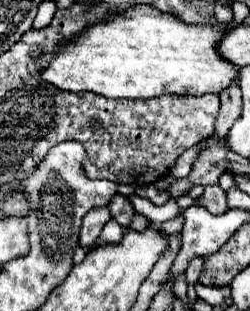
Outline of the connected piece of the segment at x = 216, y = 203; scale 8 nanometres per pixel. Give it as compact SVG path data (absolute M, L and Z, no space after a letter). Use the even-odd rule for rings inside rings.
M216 183L216 185L206 185L204 187L204 195L200 197L202 207L206 207L212 215L220 215L224 211L228 211L226 205L226 191Z

